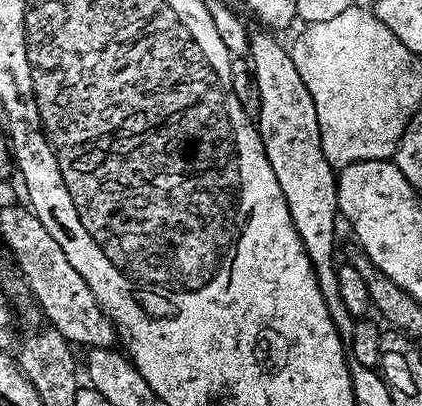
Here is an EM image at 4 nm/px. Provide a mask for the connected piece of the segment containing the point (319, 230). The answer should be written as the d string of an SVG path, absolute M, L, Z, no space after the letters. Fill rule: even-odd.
M252 27L249 33L248 57L259 85L260 112L257 115L258 134L264 144L264 152L275 172L292 223L303 240L308 259L311 260L316 282L327 304L328 316L335 324L342 344L351 342L354 319L343 302L339 291L337 260L335 260L335 226L339 222L336 171L322 152L322 138L318 117L311 94L295 68L288 49L270 31Z

